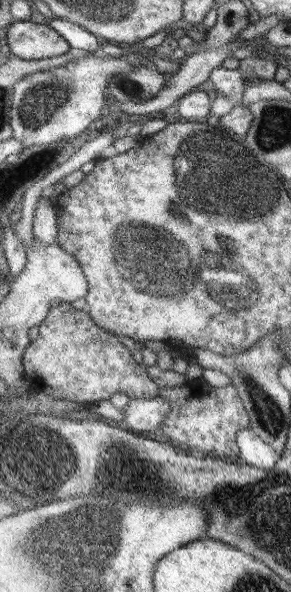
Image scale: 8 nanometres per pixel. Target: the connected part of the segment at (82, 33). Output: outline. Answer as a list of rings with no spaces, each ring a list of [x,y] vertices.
[[[53,16],[52,20],[46,23],[46,25],[54,31],[59,32],[59,34],[67,40],[71,52],[97,53],[103,43],[83,27],[64,21],[62,18]]]

